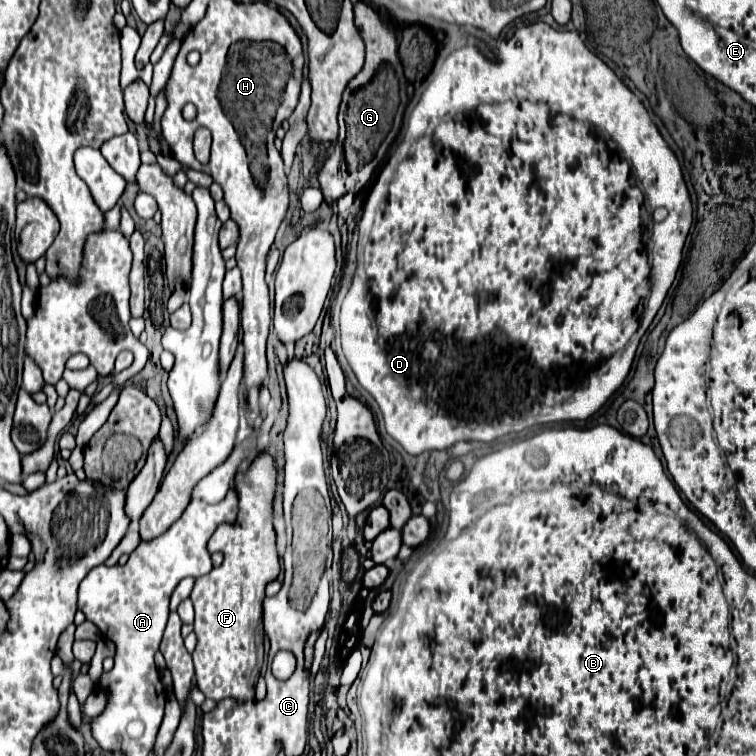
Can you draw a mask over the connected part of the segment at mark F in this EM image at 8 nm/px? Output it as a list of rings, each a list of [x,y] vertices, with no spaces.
[[[253,458],[245,472],[237,472],[233,480],[233,488],[239,498],[239,514],[235,524],[221,524],[209,540],[209,552],[223,552],[225,560],[219,568],[213,568],[209,574],[197,578],[195,588],[191,592],[191,600],[195,606],[195,634],[197,634],[197,648],[193,652],[195,674],[199,690],[219,702],[223,698],[235,700],[251,700],[255,682],[259,678],[263,666],[263,600],[265,600],[265,586],[277,580],[281,572],[279,554],[275,546],[275,528],[273,528],[273,500],[277,492],[277,468],[275,460],[267,462],[261,458]]]

